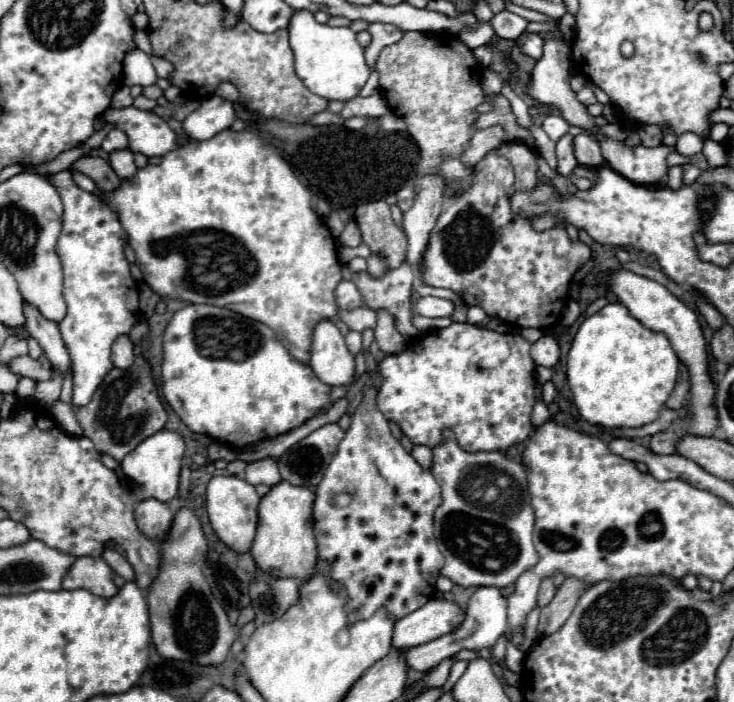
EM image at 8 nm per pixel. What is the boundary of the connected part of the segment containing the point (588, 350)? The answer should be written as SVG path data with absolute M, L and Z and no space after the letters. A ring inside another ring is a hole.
M615 302L585 318L567 356L567 382L583 420L605 428L639 428L653 422L673 392L679 358L663 332L653 332Z

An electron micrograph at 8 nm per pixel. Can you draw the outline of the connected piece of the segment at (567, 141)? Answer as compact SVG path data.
M565 134L563 138L559 138L557 142L557 170L561 174L571 174L571 170L577 166L577 160L575 160L575 154L573 154L573 136L571 134Z

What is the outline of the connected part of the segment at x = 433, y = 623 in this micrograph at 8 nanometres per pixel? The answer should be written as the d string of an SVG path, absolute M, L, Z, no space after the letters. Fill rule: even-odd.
M431 598L419 610L399 618L393 630L395 648L413 648L427 644L443 634L449 634L465 618L463 608L457 602L445 598Z

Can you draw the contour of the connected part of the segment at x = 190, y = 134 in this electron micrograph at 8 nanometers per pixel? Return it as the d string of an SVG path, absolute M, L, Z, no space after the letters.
M213 94L207 100L203 100L203 104L181 122L181 126L183 126L183 134L189 140L205 142L213 138L217 132L229 128L233 120L235 120L233 104Z

